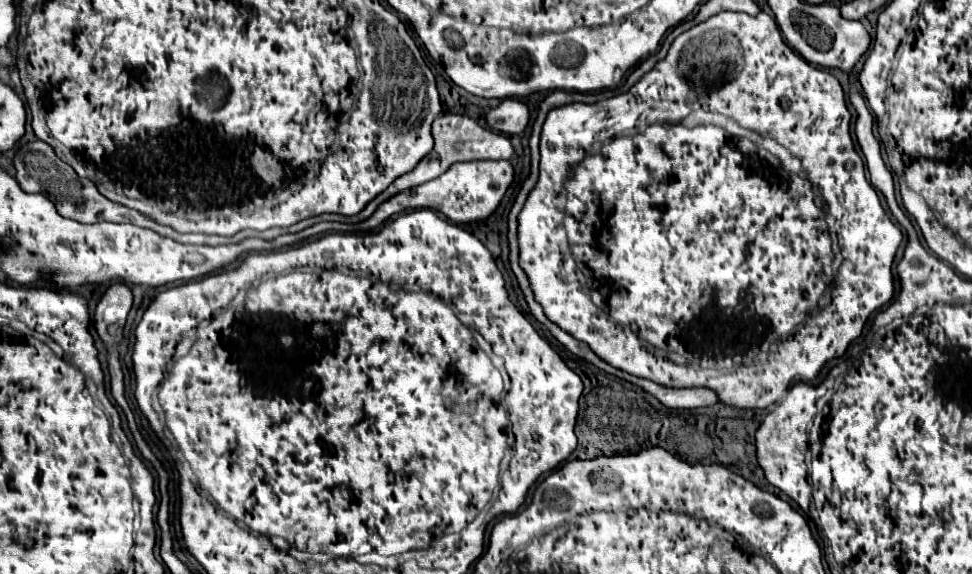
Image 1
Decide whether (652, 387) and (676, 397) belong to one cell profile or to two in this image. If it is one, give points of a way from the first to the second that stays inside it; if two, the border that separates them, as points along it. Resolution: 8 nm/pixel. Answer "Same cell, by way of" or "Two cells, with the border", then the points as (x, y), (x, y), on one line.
Same cell, by way of (666, 399)

